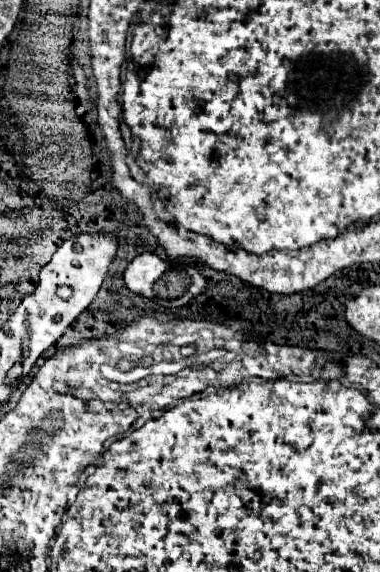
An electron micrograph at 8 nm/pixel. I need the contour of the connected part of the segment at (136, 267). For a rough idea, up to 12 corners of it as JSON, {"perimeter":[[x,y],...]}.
{"perimeter":[[141,253],[127,267],[125,287],[165,308],[179,300],[160,300],[155,281],[169,263],[155,253]]}

